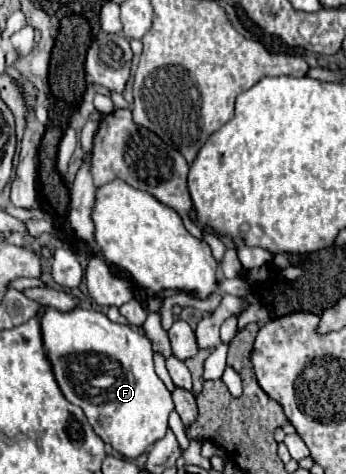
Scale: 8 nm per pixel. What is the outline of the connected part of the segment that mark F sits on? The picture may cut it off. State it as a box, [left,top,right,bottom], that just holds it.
[40,306,174,458]

